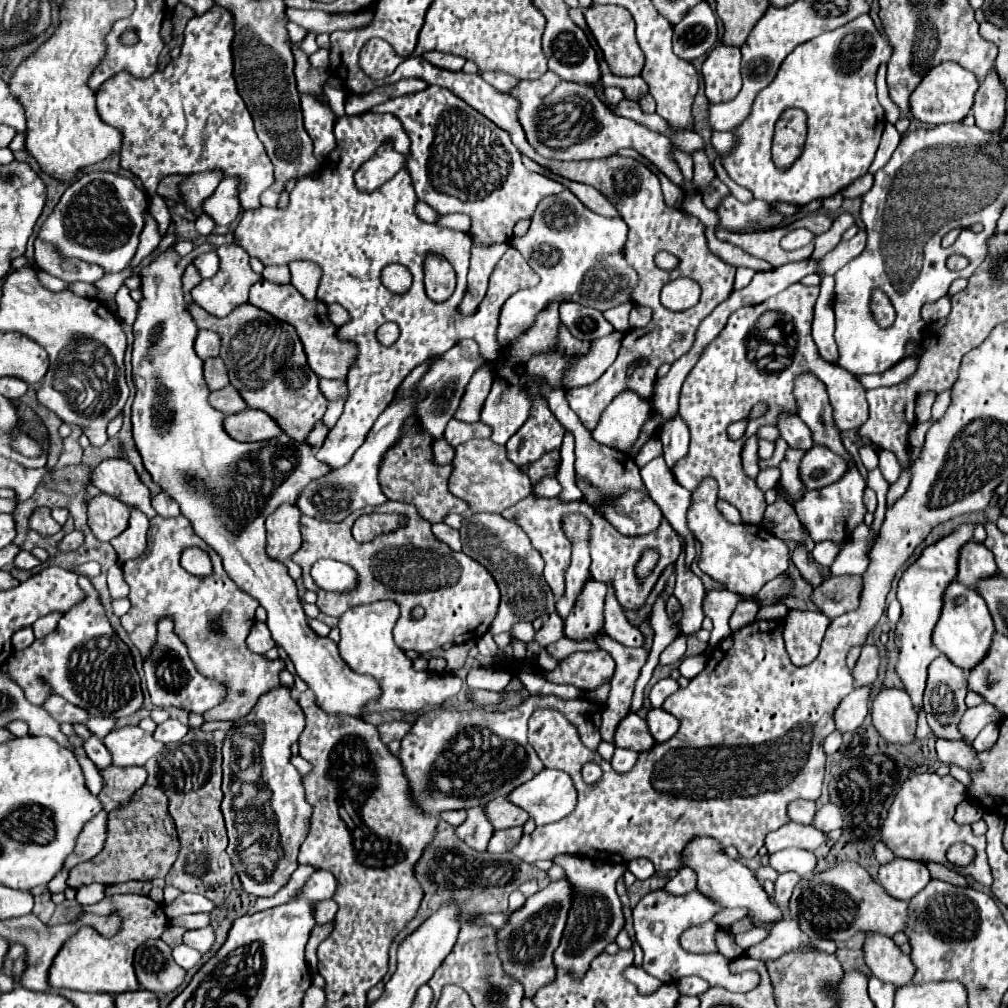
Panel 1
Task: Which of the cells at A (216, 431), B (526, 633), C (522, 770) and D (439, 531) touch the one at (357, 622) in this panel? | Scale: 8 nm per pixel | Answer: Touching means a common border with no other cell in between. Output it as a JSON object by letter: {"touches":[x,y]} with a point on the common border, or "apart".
{"A":{"touches":[361,673]},"B":"apart","C":{"touches":[433,708]},"D":"apart"}

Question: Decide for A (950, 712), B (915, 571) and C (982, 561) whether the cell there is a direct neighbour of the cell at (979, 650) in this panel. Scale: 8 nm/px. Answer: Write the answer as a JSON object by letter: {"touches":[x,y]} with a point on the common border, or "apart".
{"A":{"touches":[953,662]},"B":{"touches":[940,617]},"C":{"touches":[965,586]}}

